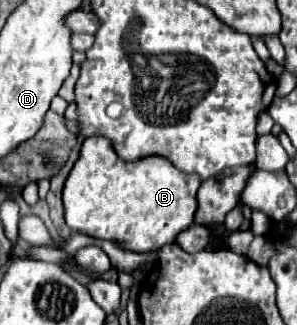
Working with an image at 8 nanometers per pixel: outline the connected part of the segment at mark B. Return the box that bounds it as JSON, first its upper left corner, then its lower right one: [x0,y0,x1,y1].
[63,136,201,252]

